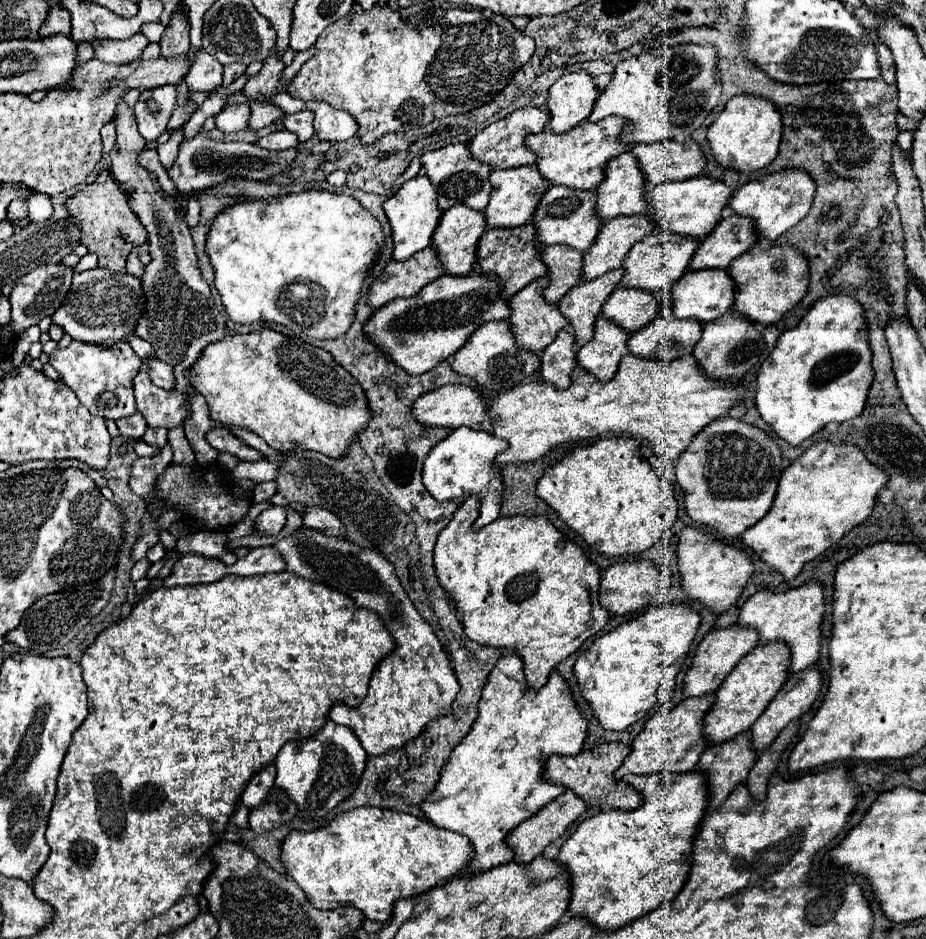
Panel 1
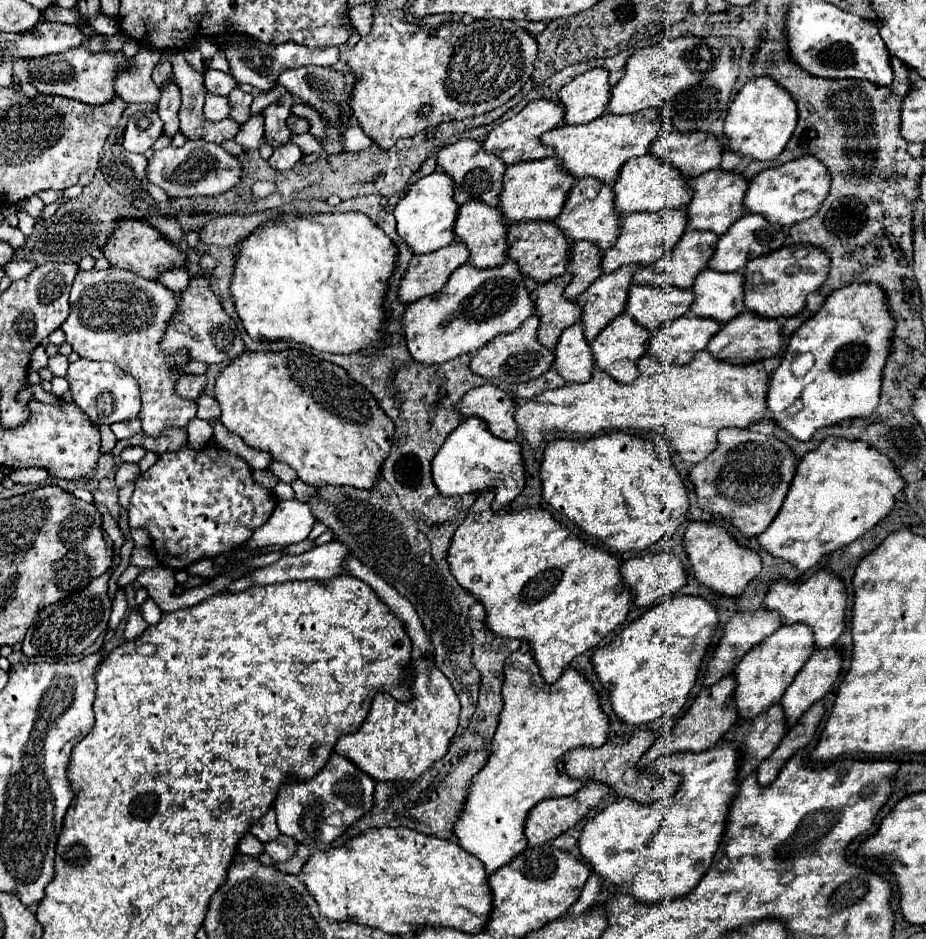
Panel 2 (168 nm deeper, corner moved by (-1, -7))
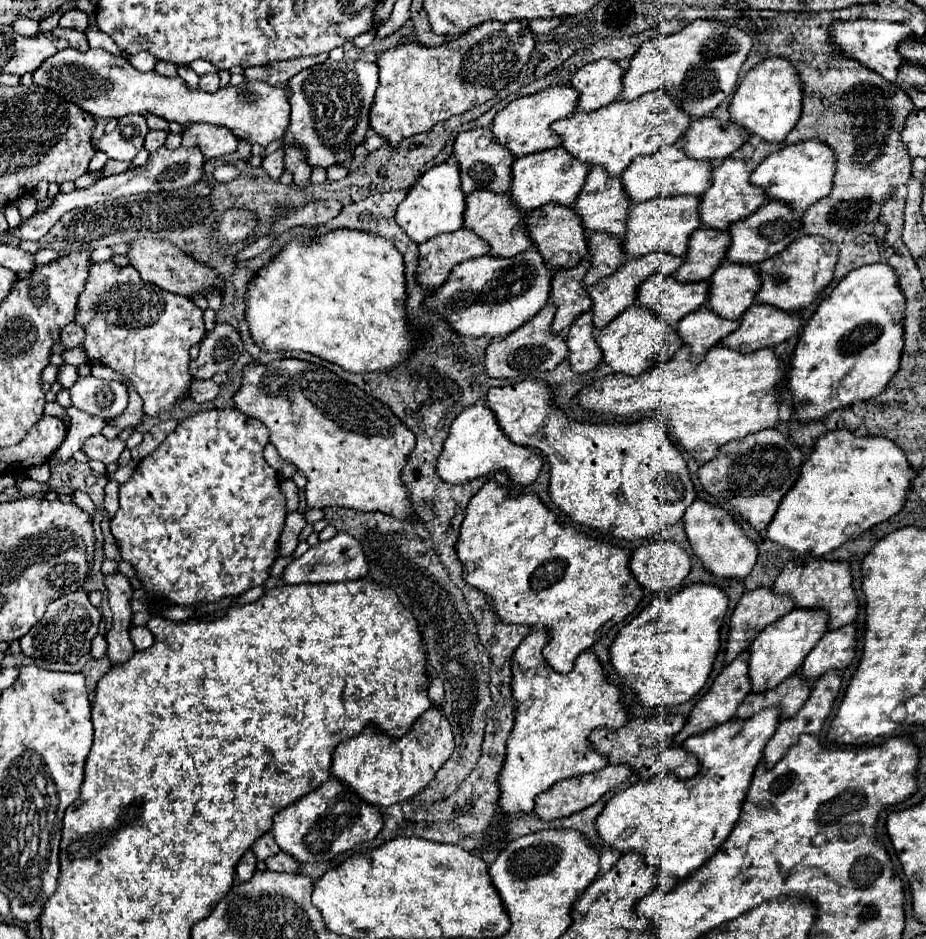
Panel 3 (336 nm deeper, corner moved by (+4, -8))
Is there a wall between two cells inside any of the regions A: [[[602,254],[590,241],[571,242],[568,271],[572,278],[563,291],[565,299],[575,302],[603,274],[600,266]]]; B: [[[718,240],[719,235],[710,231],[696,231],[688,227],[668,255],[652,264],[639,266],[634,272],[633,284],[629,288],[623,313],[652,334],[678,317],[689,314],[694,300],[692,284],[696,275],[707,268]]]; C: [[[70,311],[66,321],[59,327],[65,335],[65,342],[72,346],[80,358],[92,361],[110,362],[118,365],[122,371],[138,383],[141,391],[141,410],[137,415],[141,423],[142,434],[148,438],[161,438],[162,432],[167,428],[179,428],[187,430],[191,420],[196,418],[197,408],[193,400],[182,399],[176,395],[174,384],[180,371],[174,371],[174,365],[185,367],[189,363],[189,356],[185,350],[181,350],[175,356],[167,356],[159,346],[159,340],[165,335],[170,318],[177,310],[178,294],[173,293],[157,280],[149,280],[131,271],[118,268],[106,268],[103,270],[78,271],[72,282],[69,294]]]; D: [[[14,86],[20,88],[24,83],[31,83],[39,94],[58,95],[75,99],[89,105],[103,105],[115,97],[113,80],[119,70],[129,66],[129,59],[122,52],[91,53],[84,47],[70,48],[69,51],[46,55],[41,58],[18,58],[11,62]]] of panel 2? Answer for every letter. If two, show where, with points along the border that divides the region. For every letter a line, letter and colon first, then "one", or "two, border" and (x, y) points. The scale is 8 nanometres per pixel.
A: one
B: two, border (633, 284), (668, 285), (690, 289)
C: one
D: one

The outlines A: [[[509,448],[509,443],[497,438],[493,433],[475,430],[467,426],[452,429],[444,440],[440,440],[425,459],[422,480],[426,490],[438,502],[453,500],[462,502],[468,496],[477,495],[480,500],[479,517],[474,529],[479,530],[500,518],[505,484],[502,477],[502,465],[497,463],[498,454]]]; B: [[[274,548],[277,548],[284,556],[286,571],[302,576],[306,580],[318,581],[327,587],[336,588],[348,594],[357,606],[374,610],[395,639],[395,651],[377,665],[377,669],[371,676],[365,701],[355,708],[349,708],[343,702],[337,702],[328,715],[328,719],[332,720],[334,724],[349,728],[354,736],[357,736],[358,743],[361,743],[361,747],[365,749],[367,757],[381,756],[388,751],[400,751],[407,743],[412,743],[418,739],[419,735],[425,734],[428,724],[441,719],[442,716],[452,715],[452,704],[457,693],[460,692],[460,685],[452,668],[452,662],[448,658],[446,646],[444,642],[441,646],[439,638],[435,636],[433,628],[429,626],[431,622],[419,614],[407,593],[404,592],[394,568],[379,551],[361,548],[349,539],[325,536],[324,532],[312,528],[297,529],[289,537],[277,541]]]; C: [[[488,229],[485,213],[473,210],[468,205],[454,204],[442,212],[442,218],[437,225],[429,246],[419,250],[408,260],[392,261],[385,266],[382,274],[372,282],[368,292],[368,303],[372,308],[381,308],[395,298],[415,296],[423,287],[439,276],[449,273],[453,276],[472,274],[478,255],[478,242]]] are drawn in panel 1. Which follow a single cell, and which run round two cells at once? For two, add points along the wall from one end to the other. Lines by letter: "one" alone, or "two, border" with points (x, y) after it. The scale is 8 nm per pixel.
A: one
B: one
C: two, border (430, 245), (437, 250), (441, 265), (446, 272)

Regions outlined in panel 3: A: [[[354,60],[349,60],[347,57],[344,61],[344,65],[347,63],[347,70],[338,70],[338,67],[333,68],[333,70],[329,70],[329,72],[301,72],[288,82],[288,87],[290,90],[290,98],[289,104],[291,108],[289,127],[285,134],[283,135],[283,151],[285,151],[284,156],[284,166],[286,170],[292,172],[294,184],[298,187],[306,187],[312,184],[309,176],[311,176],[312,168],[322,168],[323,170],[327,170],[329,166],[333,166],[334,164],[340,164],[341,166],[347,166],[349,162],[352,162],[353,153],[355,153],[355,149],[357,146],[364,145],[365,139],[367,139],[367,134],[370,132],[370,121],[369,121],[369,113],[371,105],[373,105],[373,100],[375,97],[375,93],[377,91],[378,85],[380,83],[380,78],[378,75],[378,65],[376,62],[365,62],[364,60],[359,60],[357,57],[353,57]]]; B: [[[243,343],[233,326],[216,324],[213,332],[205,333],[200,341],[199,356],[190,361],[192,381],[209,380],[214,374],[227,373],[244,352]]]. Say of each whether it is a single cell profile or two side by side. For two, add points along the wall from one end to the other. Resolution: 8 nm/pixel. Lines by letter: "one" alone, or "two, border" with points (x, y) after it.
A: two, border (283, 143), (287, 142), (291, 146), (299, 146), (304, 152), (306, 163), (311, 168)
B: one

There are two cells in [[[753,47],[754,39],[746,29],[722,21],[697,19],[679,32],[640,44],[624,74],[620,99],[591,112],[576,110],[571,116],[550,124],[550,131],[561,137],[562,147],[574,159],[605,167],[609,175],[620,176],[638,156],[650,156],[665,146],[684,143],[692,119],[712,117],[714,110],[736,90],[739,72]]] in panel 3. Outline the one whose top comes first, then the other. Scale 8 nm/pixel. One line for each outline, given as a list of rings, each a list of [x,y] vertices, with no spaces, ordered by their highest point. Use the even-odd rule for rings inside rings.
[[[697,19],[679,32],[640,44],[624,74],[620,99],[629,102],[646,92],[662,90],[675,99],[690,119],[712,117],[714,110],[736,90],[739,72],[753,47],[754,39],[746,29],[722,21]]]
[[[658,90],[629,102],[618,99],[591,112],[576,110],[571,116],[550,124],[550,131],[561,137],[562,147],[574,159],[605,167],[609,175],[620,176],[638,156],[650,156],[665,146],[684,143],[691,122],[674,98]]]

